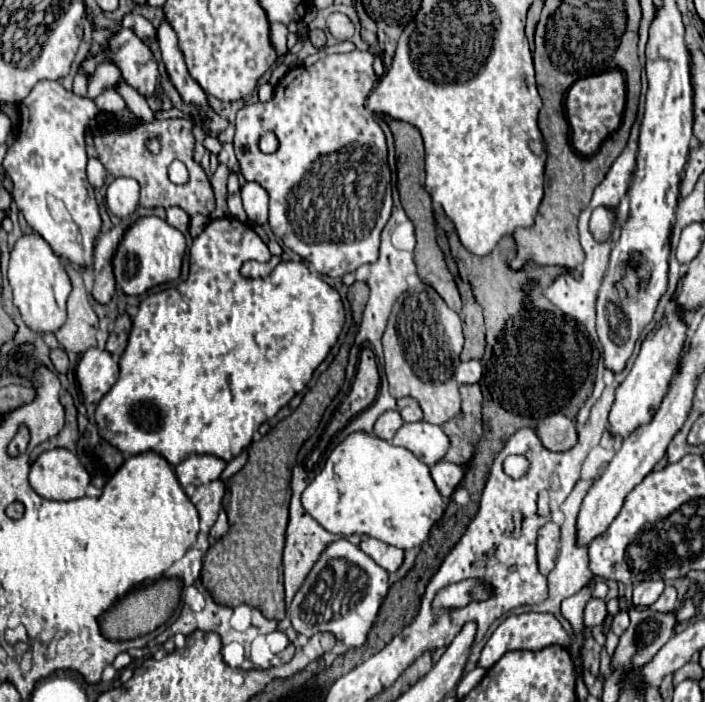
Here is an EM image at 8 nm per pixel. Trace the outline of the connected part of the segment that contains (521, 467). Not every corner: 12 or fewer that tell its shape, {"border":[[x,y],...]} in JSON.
{"border":[[509,456],[505,472],[509,476],[523,476],[527,460],[523,456]]}

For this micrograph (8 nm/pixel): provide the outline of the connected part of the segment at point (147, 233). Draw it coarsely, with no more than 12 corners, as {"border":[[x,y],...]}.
{"border":[[159,216],[131,224],[113,256],[125,294],[177,280],[184,234]]}

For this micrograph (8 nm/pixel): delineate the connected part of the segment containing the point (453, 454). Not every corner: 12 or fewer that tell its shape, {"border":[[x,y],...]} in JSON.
{"border":[[479,384],[461,386],[461,414],[443,426],[445,460],[467,466],[483,434]]}

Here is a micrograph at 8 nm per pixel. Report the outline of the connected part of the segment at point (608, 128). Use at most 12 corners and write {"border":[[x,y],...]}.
{"border":[[619,70],[577,80],[565,108],[575,150],[595,154],[621,124]]}

